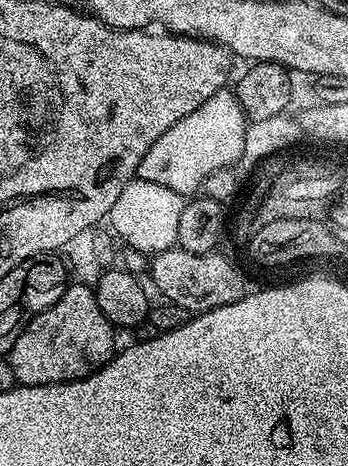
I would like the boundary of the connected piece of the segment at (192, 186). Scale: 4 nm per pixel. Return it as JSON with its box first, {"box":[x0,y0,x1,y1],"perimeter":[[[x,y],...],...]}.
{"box":[136,89,248,196],"perimeter":[[[231,89],[214,92],[206,104],[194,108],[190,116],[182,116],[178,124],[166,128],[154,140],[150,152],[138,164],[136,177],[150,180],[150,184],[162,184],[162,188],[170,188],[182,196],[195,195],[203,187],[206,176],[231,167],[241,157],[248,125],[240,101]]]}

